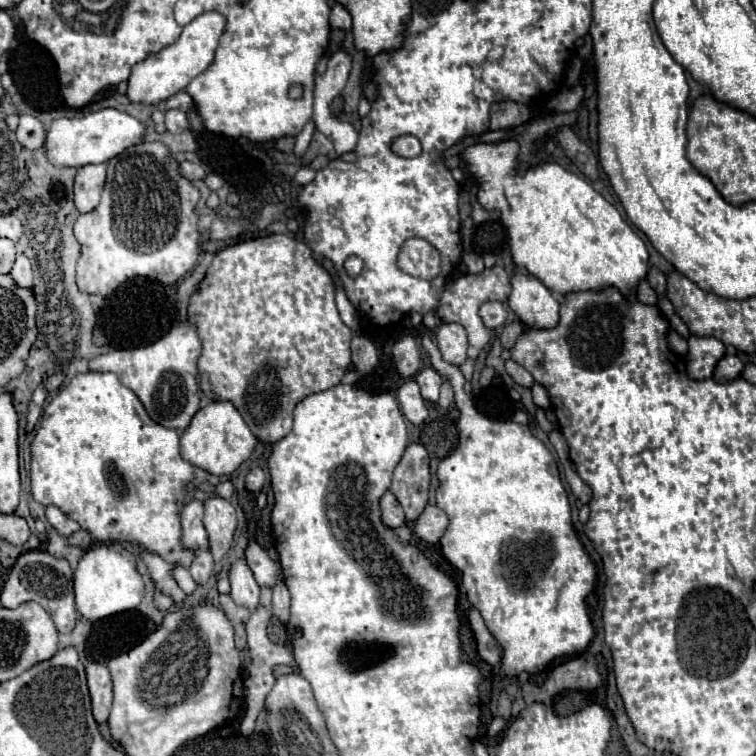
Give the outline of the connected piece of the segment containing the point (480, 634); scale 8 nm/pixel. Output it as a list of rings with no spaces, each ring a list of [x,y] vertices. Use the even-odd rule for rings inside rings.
[[[471,610],[467,614],[469,622],[471,622],[471,628],[475,632],[475,638],[477,638],[477,650],[479,650],[479,656],[485,660],[491,666],[499,664],[501,661],[501,650],[497,646],[497,642],[493,640],[493,636],[490,634],[479,612],[477,610]]]

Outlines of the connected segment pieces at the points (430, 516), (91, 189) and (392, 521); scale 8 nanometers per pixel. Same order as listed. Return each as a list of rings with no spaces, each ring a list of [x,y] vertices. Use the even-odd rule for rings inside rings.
[[[427,506],[427,510],[423,510],[423,514],[415,520],[413,530],[421,540],[429,544],[437,544],[445,534],[447,526],[449,526],[447,514],[437,506]]]
[[[89,164],[79,168],[75,176],[75,206],[79,212],[91,212],[101,198],[105,186],[105,164]]]
[[[385,492],[385,496],[381,498],[381,518],[387,526],[391,528],[399,528],[399,526],[407,526],[405,520],[405,512],[399,504],[399,500],[395,498],[393,492]]]

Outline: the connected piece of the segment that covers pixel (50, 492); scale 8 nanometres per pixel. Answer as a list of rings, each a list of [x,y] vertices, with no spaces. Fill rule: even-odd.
[[[85,372],[85,374],[77,374],[65,388],[59,390],[59,394],[49,402],[49,406],[45,408],[39,428],[35,430],[35,438],[31,442],[31,492],[33,498],[37,502],[41,502],[43,506],[57,506],[61,512],[65,512],[71,520],[79,522],[79,526],[95,540],[95,542],[105,542],[105,540],[127,540],[127,542],[137,542],[143,548],[147,548],[149,552],[161,556],[169,566],[171,572],[173,568],[185,566],[189,568],[197,556],[197,552],[193,548],[183,546],[181,542],[181,512],[185,506],[185,488],[187,484],[193,480],[193,466],[189,462],[185,462],[179,454],[179,434],[171,428],[163,428],[161,424],[155,424],[149,414],[145,412],[141,400],[119,382],[119,378],[113,372]]]

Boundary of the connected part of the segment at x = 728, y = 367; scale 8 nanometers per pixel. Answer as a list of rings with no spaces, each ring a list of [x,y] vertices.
[[[733,354],[733,356],[723,356],[723,358],[717,362],[717,366],[715,366],[713,380],[719,382],[719,384],[731,382],[731,380],[735,380],[735,378],[741,376],[743,366],[745,366],[745,364],[743,364],[743,360],[741,360],[737,354]]]

